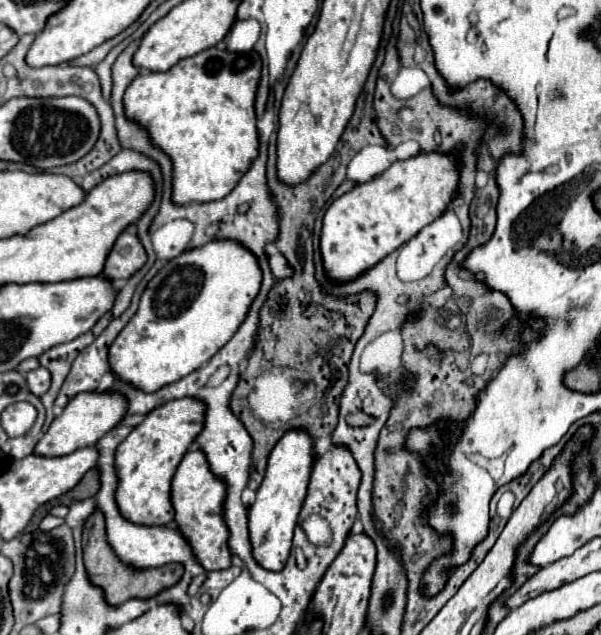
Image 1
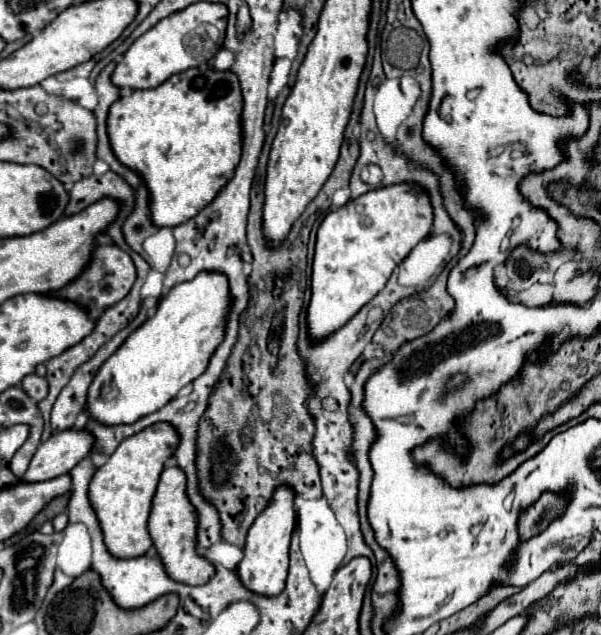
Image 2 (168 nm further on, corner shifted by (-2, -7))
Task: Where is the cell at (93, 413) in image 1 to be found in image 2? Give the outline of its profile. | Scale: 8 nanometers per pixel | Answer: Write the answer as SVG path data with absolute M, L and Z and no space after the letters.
M84 430L56 432L38 446L26 474L20 482L44 482L70 472L84 456L92 452L94 438Z

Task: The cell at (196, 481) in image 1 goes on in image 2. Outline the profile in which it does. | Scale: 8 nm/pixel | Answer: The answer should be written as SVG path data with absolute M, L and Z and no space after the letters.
M170 464L160 474L160 480L152 498L152 510L148 516L148 532L158 552L158 558L164 566L164 572L168 574L170 580L188 584L188 586L200 586L214 576L214 566L204 556L196 554L196 548L194 548L196 512L186 496L186 476L182 476L182 470L174 468L174 464Z

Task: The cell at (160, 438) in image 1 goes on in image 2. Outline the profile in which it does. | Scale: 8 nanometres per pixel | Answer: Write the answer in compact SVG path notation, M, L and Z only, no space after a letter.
M156 424L122 440L120 446L108 456L106 464L94 472L88 484L88 500L100 522L104 544L112 556L138 558L152 552L154 544L150 544L150 534L146 532L150 496L154 496L158 472L162 472L164 462L174 454L176 446L178 432L174 432L170 424Z

